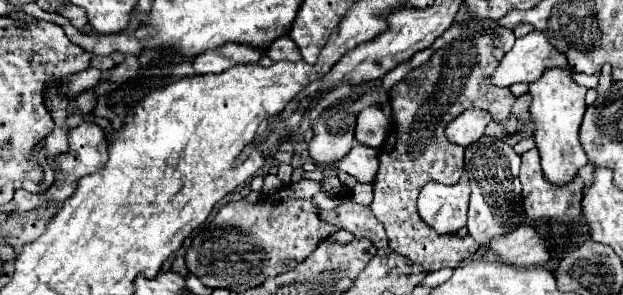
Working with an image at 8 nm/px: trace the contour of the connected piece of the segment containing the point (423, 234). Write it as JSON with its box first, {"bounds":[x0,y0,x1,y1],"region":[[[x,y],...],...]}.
{"bounds":[369,35,523,271],"region":[[[463,35],[463,39],[455,39],[447,47],[435,51],[435,55],[431,55],[427,65],[417,67],[407,79],[403,79],[401,83],[397,83],[389,91],[395,121],[393,121],[393,129],[391,129],[387,141],[379,149],[379,173],[377,173],[375,189],[373,189],[375,199],[369,207],[371,207],[373,215],[377,217],[377,221],[383,223],[391,249],[405,255],[413,263],[419,263],[427,271],[437,271],[443,267],[453,269],[459,263],[471,259],[479,251],[479,243],[475,239],[471,239],[469,235],[465,235],[465,237],[457,237],[453,233],[451,235],[439,235],[437,231],[427,227],[427,223],[423,223],[423,219],[417,213],[417,195],[425,183],[445,179],[445,183],[451,185],[451,183],[457,183],[461,173],[463,173],[463,147],[447,141],[447,137],[443,133],[447,123],[451,119],[455,119],[455,115],[463,113],[463,109],[477,107],[477,109],[489,111],[495,121],[503,123],[505,133],[517,133],[523,129],[521,121],[511,119],[511,107],[515,103],[513,93],[507,87],[495,87],[489,83],[489,77],[491,77],[495,63],[497,63],[497,59],[493,57],[493,35],[481,35],[481,37]]]}

